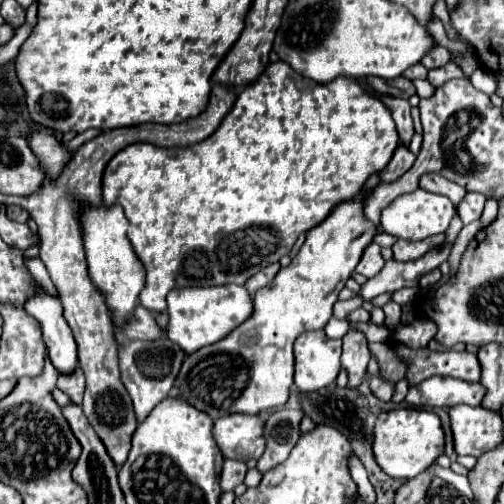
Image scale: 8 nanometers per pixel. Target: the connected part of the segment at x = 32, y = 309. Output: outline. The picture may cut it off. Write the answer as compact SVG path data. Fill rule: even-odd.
M40 289L32 299L26 301L26 311L40 321L44 343L48 347L48 357L56 371L76 371L76 341L66 319L62 317L60 301Z

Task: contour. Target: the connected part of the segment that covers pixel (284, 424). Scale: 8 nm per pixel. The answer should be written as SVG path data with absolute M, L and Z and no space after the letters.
M282 409L276 411L274 415L268 417L264 435L268 435L268 445L264 455L258 459L256 469L260 473L270 471L274 465L284 463L296 445L300 437L300 419L302 411L292 411L292 409Z

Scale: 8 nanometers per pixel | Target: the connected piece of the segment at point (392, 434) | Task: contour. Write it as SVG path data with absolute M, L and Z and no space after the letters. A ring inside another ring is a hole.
M398 407L382 411L374 427L374 459L386 475L396 479L412 479L426 471L440 453L444 453L444 431L440 419L432 411Z

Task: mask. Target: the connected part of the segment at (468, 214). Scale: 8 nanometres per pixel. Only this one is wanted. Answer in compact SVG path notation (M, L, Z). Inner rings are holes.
M468 193L464 197L464 201L460 203L460 209L458 209L460 217L462 217L462 223L468 225L468 223L480 219L484 203L486 203L486 197L482 193Z

